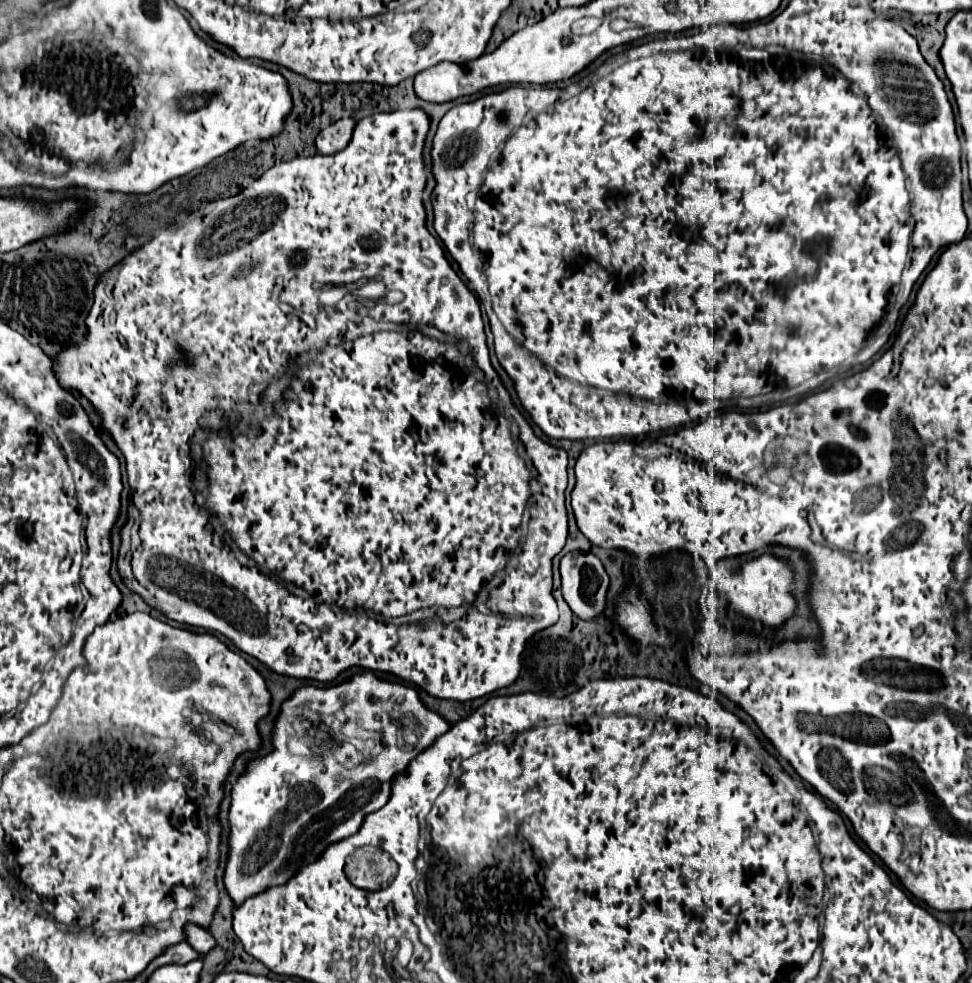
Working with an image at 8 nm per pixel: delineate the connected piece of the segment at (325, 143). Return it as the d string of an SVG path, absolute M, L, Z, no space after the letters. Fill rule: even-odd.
M344 118L344 120L338 120L338 122L330 124L328 128L320 130L320 134L316 136L318 152L320 154L336 154L336 152L344 150L346 144L350 142L354 124L356 124L354 118Z

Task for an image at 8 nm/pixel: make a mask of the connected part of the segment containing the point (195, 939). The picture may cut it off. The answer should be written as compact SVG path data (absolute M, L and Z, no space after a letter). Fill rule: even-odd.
M188 924L186 928L184 928L184 936L186 936L186 942L198 952L198 954L206 954L210 948L214 948L214 938L212 938L212 934L208 932L208 930L204 930L204 928L200 928L200 926L196 926L196 924Z

